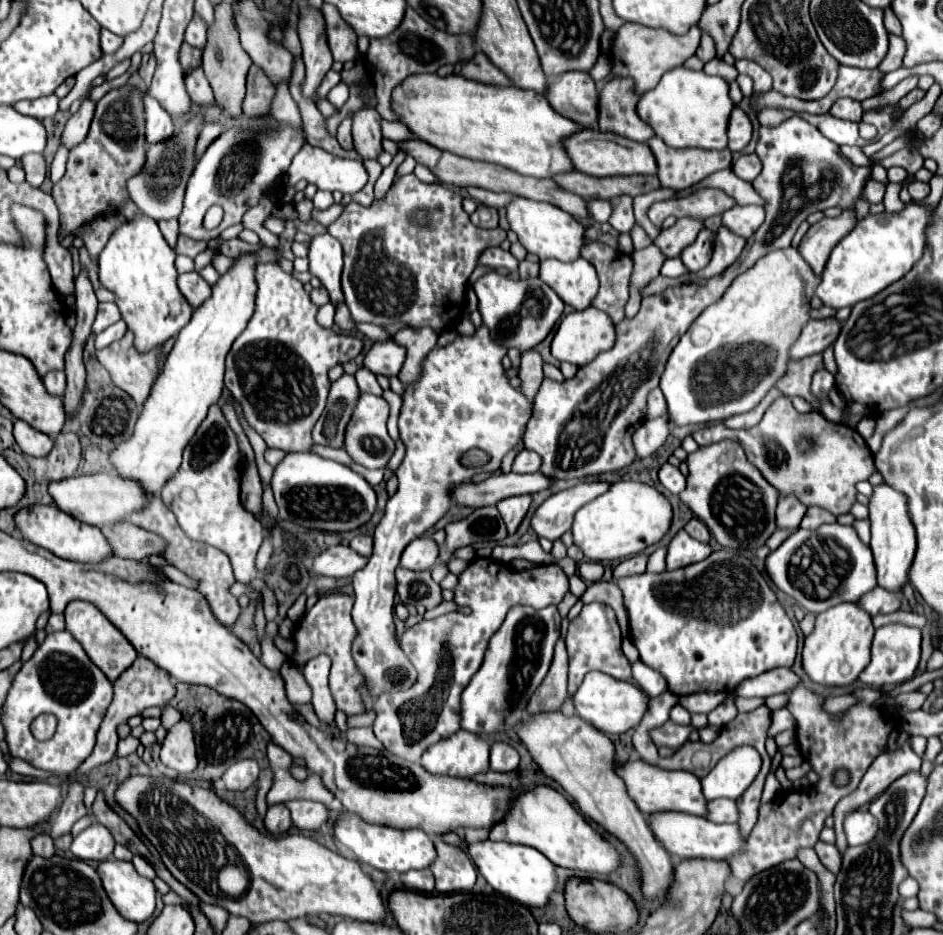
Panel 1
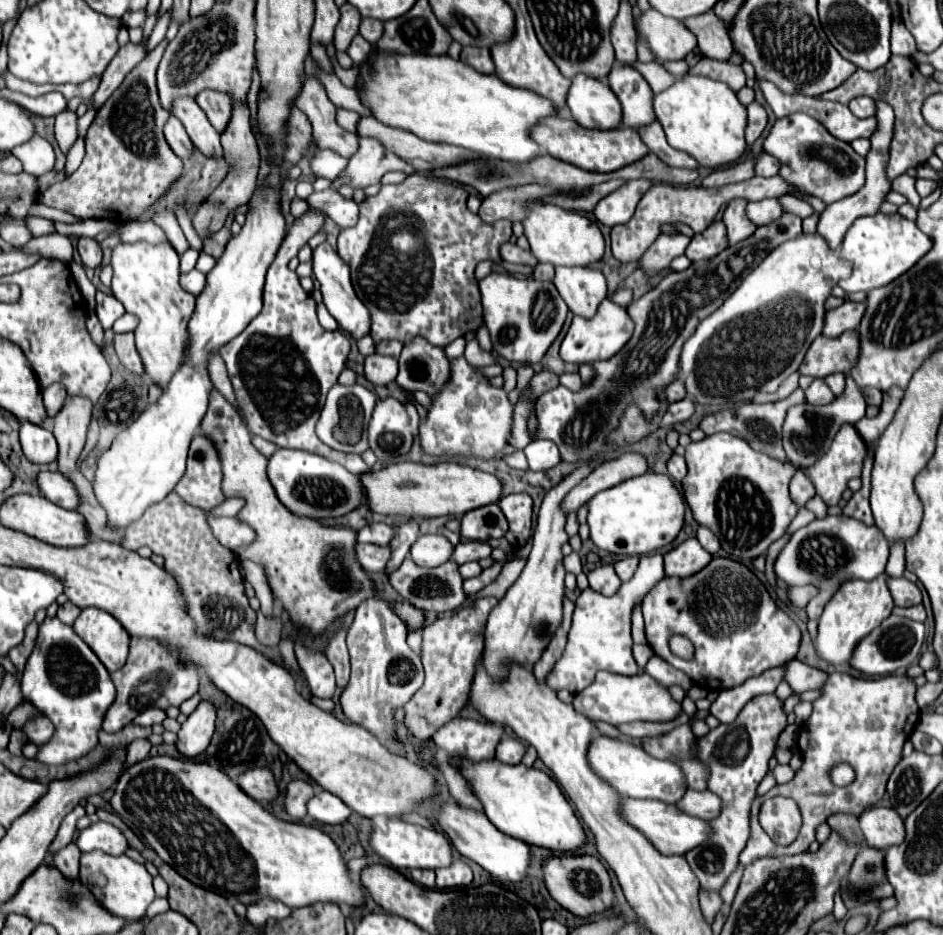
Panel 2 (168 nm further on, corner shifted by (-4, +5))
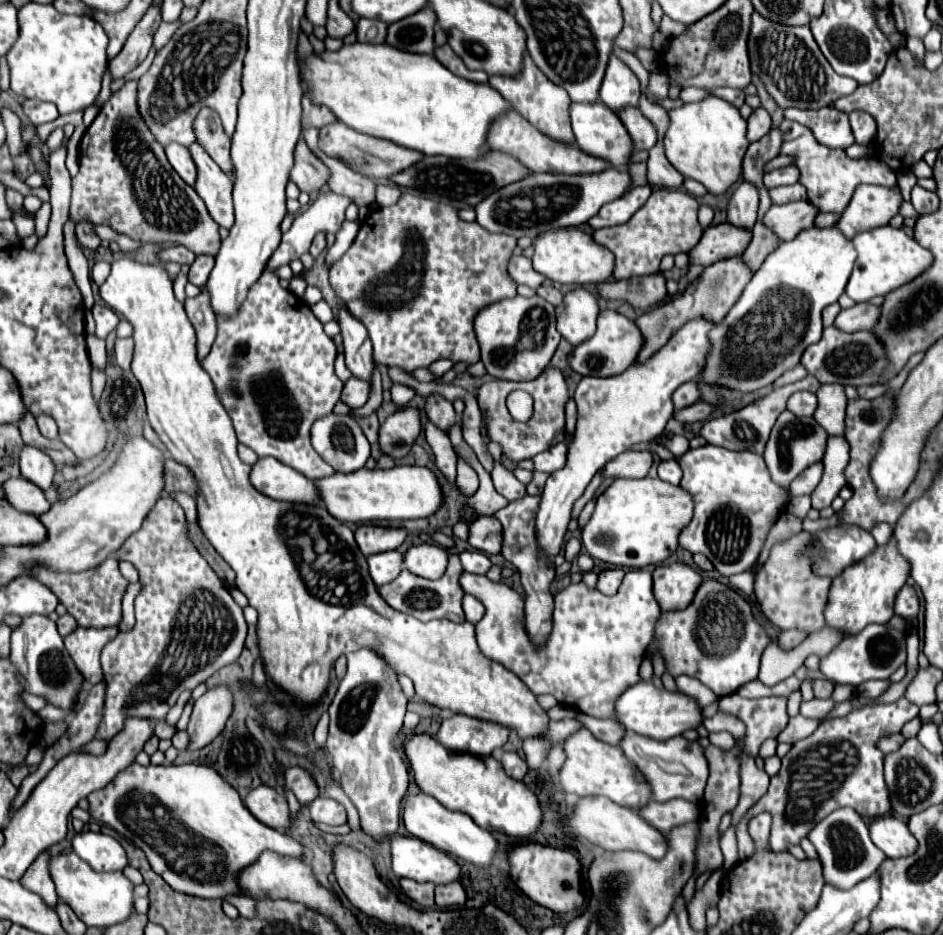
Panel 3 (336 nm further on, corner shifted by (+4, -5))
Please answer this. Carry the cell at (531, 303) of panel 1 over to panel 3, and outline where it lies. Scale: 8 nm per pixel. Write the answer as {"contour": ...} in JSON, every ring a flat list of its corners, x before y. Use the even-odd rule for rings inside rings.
{"contour":[[513,297,493,303,479,311,475,317,475,333,481,347,481,361,487,373,495,379,505,381,533,381,549,365,561,335,555,329,555,307,541,299,533,297]]}

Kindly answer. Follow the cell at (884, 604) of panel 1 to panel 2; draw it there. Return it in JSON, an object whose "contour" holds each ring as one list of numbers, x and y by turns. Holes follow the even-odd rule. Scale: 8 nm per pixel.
{"contour":[[887,577,887,587,889,587,897,607,913,607,913,605,921,603,919,587,905,577,899,577,899,579]]}

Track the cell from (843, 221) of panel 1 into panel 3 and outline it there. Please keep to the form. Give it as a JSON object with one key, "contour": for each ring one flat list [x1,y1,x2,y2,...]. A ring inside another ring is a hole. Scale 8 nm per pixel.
{"contour":[[859,185,849,207,841,213,837,227,845,237,853,239,861,231,869,231,887,225,893,215,897,215,903,203,899,187,883,185]]}

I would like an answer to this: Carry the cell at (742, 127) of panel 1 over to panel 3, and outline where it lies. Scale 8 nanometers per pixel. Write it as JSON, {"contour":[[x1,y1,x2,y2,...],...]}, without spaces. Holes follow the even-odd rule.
{"contour":[[763,107,755,109,755,111,751,113,751,117,747,119,747,123,749,123,749,129,747,129,749,141,761,139,761,137,767,135,769,129,771,129,771,117,769,117,769,113,767,113]]}

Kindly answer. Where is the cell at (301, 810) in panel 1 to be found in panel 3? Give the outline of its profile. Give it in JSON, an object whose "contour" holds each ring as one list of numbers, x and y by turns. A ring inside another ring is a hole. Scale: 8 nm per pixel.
{"contour":[[317,797,311,803,311,819,319,821,319,823,327,823,327,825,345,825,347,823,347,815,341,803,329,799,329,797]]}

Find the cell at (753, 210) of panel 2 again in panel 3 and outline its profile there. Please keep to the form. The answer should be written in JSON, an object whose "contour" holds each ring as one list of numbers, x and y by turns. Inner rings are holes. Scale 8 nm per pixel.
{"contour":[[795,201,785,205,771,205,763,223,773,229,781,241,791,241,801,229,813,227,819,209,811,201]]}

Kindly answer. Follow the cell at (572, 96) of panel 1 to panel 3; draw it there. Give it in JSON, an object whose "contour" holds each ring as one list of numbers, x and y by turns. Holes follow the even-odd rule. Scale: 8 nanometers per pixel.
{"contour":[[573,103,571,105,571,123,573,123,573,133,575,133,575,143,583,153,599,157,617,169,627,165,627,161,633,155,633,141,625,129,625,125,621,123,621,119,615,115,615,111,607,109,603,103,591,103,591,105]]}

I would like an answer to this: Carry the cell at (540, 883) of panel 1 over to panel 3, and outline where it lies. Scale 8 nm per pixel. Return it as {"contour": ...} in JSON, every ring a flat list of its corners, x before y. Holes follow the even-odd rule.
{"contour":[[425,793,407,795,405,805,403,805,403,823,413,837,417,837,453,857,461,857,479,869,487,869,491,865,493,853,497,849,497,841,493,839,493,835,485,829,479,829,479,825,475,825,475,821,467,813,449,811,439,801,435,801,433,797,429,797]]}

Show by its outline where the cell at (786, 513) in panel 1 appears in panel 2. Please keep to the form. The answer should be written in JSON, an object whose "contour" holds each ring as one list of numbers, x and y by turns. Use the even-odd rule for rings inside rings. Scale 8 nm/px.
{"contour":[[799,471,799,473,795,473,793,479,791,479,789,493,791,493,793,503,795,503,799,509,803,509,805,503,811,499,811,495,815,495,815,489,813,489,811,481,809,481,809,479]]}

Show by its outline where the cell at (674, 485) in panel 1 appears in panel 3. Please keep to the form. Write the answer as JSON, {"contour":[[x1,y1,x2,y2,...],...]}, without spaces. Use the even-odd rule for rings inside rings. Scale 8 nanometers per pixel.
{"contour":[[671,459,671,461,661,461,659,463,659,479,663,479,663,481,667,481,667,483,671,483,671,485,679,485,679,481,681,481,681,467,679,467,679,463,675,461,675,459]]}

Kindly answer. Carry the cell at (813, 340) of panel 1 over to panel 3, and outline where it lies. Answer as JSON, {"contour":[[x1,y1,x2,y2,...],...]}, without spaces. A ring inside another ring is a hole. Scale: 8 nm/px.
{"contour":[[857,303,851,309,845,309,839,313,835,319,835,325,843,331,863,331,871,329,881,317,881,307,871,305,871,303]]}

